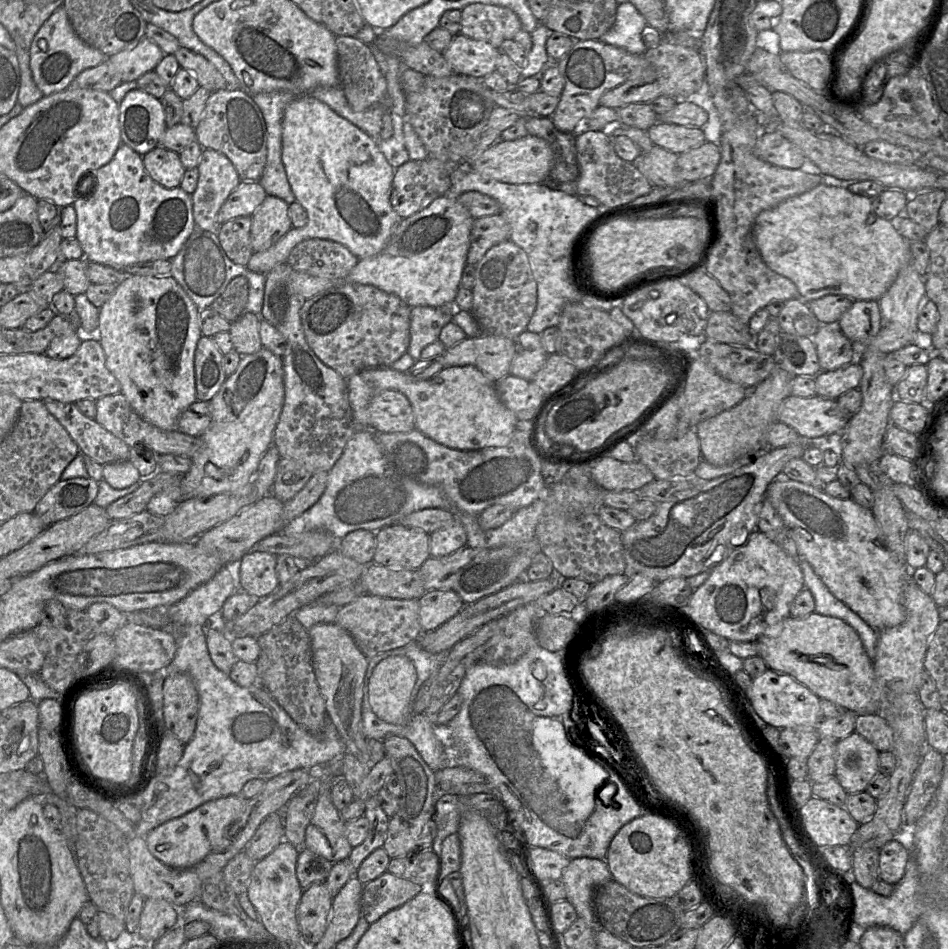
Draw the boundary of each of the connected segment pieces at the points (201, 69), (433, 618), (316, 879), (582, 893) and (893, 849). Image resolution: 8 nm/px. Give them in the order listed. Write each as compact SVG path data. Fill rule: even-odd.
M182 46L173 55L176 57L180 67L195 75L199 86L203 86L210 91L228 88L225 78L204 56Z
M429 590L418 601L422 633L437 629L465 605L460 596L451 590Z
M301 848L296 865L296 876L303 889L314 883L325 882L334 862L306 849Z
M580 857L571 859L563 871L562 881L566 889L566 900L594 930L604 929L594 910L596 887L613 879L605 859Z
M892 839L879 850L879 879L898 884L905 874L910 852L899 841Z

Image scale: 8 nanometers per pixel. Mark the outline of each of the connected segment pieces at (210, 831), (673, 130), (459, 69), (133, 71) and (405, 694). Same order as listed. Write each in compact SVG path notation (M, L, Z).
M241 794L218 798L159 825L145 836L149 852L171 868L189 869L196 866L212 851L225 847L225 830L240 819L247 800L249 799L245 799Z
M656 122L647 130L647 134L653 145L676 154L682 154L706 141L705 134L699 127L667 122Z
M457 34L442 54L455 74L483 79L496 70L500 50L483 40Z
M144 37L136 46L107 56L107 61L120 74L122 82L130 82L155 70L164 55L156 43Z
M390 656L374 668L369 679L369 703L383 721L401 724L413 712L410 700L417 673L412 661L405 656Z

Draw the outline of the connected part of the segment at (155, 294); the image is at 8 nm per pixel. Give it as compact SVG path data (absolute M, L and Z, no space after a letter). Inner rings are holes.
M130 275L117 285L112 297L99 308L99 336L100 344L106 356L106 366L117 378L121 385L121 392L131 407L146 421L165 431L177 431L181 414L197 401L195 386L194 357L197 343L202 336L199 321L200 309L190 299L182 287L171 276L140 276Z

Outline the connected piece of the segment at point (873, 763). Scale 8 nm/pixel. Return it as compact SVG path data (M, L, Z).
M857 732L837 742L834 776L847 794L863 792L880 772L879 751Z

